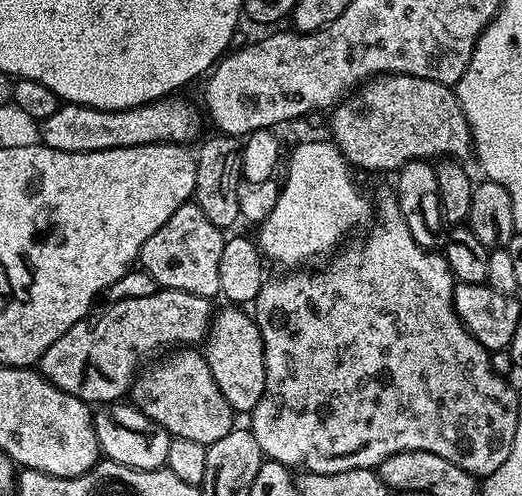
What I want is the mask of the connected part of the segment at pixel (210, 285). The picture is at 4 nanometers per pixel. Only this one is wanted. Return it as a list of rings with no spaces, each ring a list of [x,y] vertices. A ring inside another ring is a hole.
[[[187,203],[147,239],[141,248],[140,268],[151,275],[163,289],[178,289],[191,295],[199,295],[210,299],[220,294],[219,287],[219,255],[223,255],[227,237],[195,203]]]

